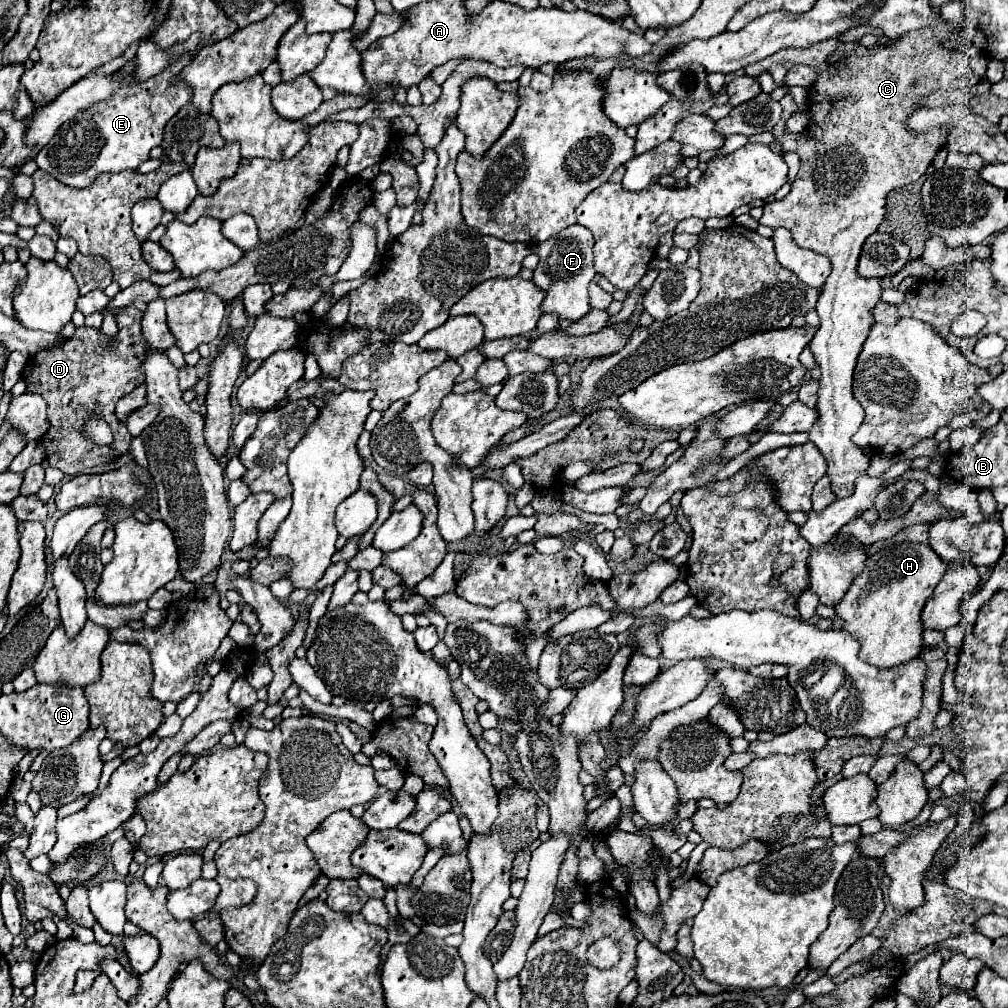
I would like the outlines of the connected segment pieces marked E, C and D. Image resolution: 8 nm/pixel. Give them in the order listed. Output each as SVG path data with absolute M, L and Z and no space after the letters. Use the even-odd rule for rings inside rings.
M174 63L170 71L162 71L162 75L156 75L150 83L126 83L118 95L95 103L93 108L74 117L74 121L64 123L36 155L38 167L70 187L86 187L102 173L136 169L148 159L150 149L162 143L168 119L190 101L190 85L178 79L178 71L184 65L186 63Z
M928 27L904 33L896 43L888 43L880 49L840 43L838 39L826 39L806 49L790 47L766 57L766 61L748 65L744 73L762 73L772 63L784 63L788 69L796 63L822 67L818 81L810 87L810 107L806 111L810 125L804 135L798 137L784 131L786 119L796 113L796 105L792 95L784 95L780 101L782 119L774 125L772 133L780 139L782 149L800 155L800 171L790 193L782 201L764 205L760 225L772 229L784 227L792 233L798 247L818 251L832 261L832 273L824 283L822 299L818 299L816 307L820 327L810 341L822 377L816 403L820 417L808 435L828 461L826 475L832 481L836 499L842 499L854 493L856 479L870 469L870 459L852 443L852 435L864 421L864 409L852 393L852 371L874 321L872 309L880 301L882 281L864 279L856 273L860 249L884 219L888 191L922 177L936 151L946 145L946 127L918 135L908 131L904 121L910 111L918 109L920 97L930 91L970 89L980 77L970 71L966 53L954 53L938 45ZM836 49L844 55L836 63L828 63L826 57Z
M130 307L118 311L114 317L118 323L118 333L114 337L109 336L112 343L108 347L100 343L100 336L103 334L101 330L80 327L66 343L38 351L34 357L30 357L30 363L22 373L26 391L44 395L48 403L50 429L40 439L46 451L46 459L50 467L60 469L64 475L70 477L86 473L86 469L92 469L100 463L108 463L112 457L124 455L130 449L132 435L122 423L114 423L114 405L122 395L128 395L136 385L144 381L140 363L142 351L146 351L148 343L140 331L142 311ZM86 411L98 411L106 419L114 433L114 443L110 447L96 447L94 443L84 441L84 437L80 435L80 427L84 423Z

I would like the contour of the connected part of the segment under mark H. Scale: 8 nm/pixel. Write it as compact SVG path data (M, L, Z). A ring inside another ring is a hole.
M898 543L870 555L862 575L852 583L850 591L838 603L836 613L846 621L844 631L862 643L860 659L886 669L914 659L922 649L920 613L934 593L936 585L948 571L948 565L934 555L928 543Z

